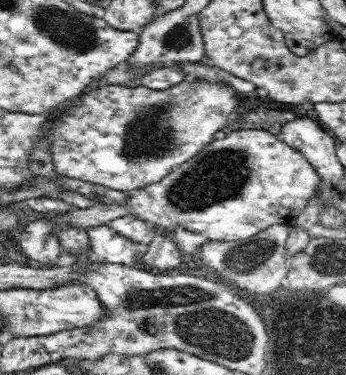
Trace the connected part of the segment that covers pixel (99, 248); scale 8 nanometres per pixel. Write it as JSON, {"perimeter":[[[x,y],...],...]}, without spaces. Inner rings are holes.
{"perimeter":[[[108,224],[90,227],[87,231],[89,246],[96,262],[102,265],[120,263],[135,265],[137,251],[135,243],[113,231]]]}

